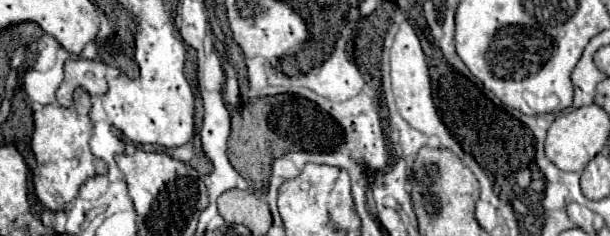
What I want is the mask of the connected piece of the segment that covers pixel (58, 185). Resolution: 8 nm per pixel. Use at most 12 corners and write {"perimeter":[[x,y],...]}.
{"perimeter":[[91,97],[33,113],[37,199],[65,209],[107,163],[89,149]]}

